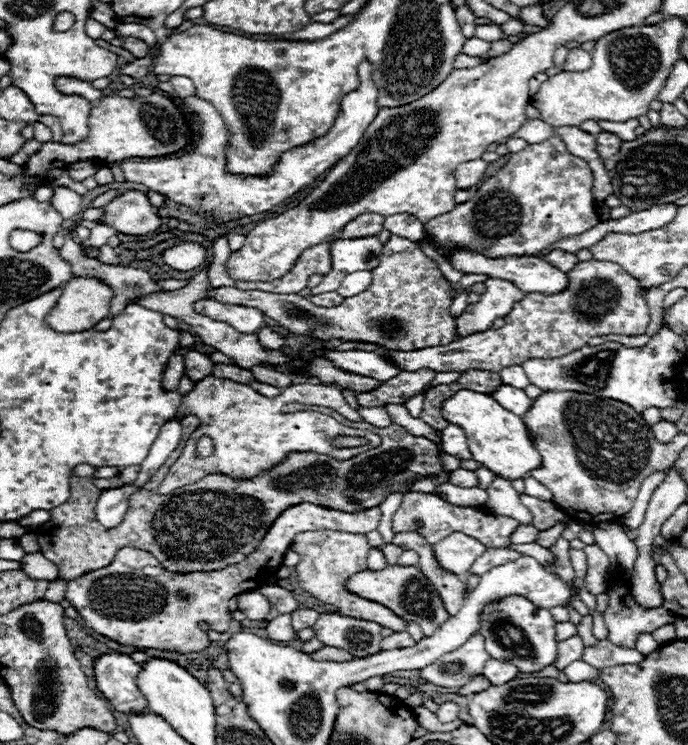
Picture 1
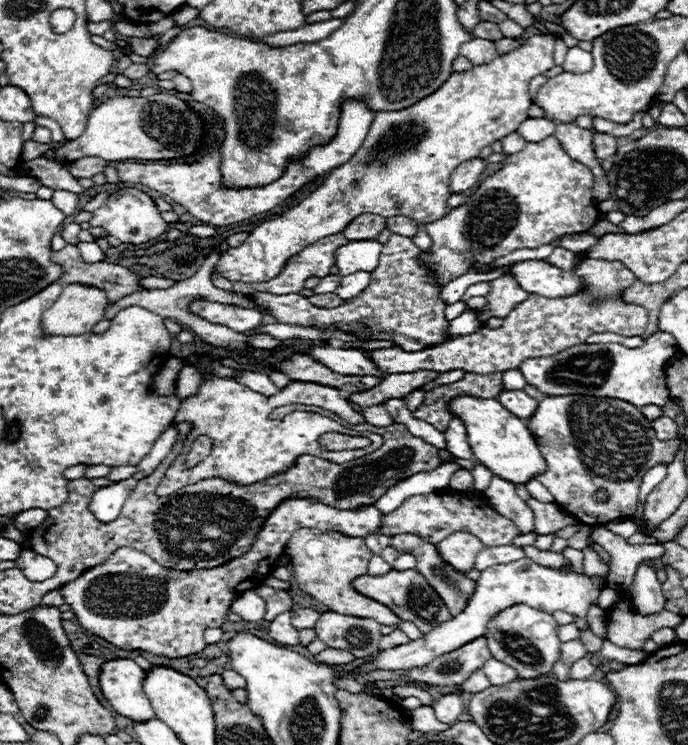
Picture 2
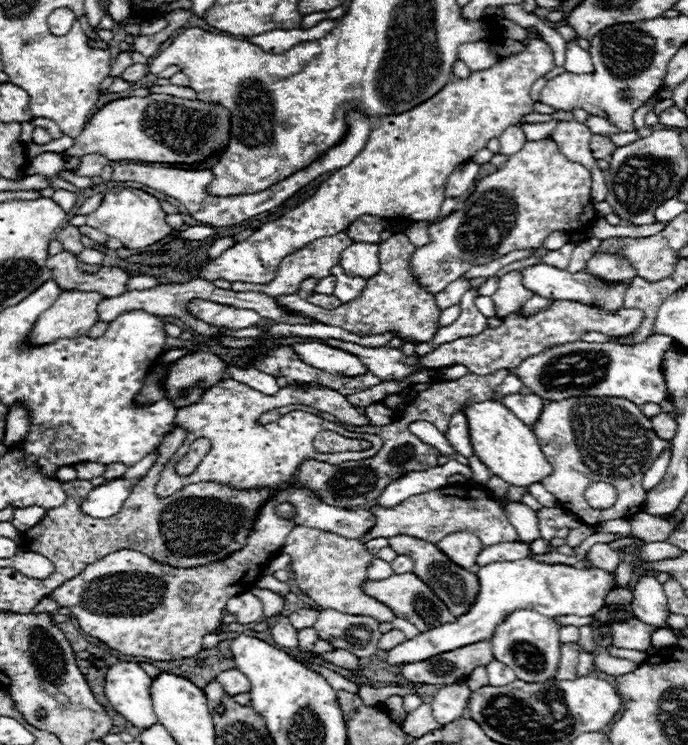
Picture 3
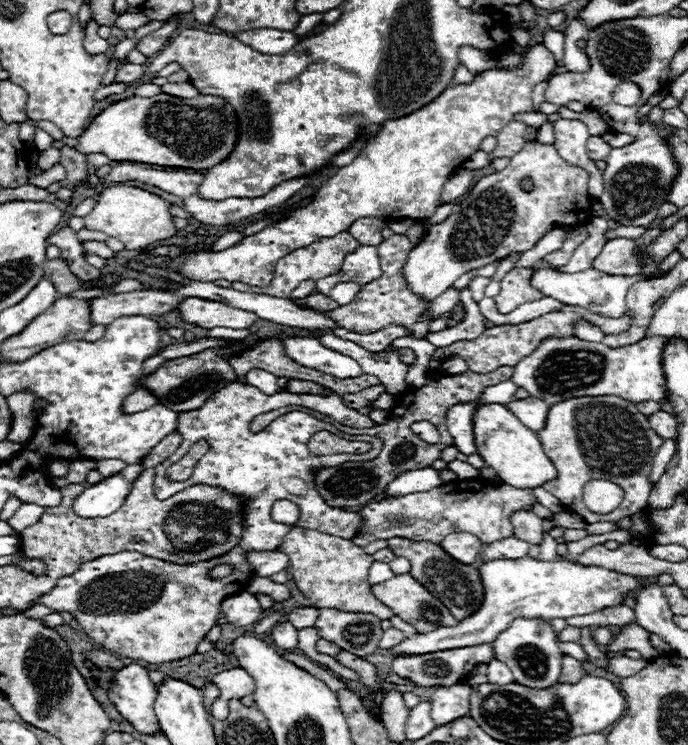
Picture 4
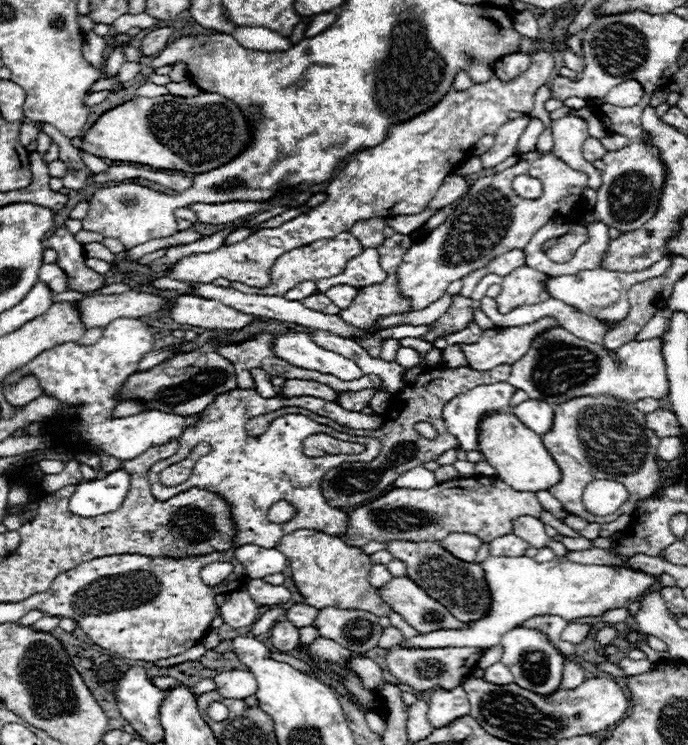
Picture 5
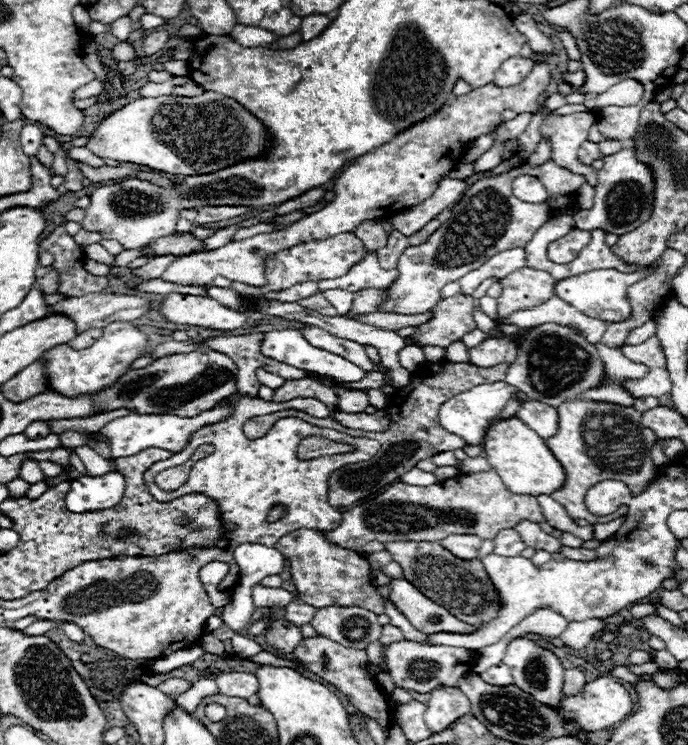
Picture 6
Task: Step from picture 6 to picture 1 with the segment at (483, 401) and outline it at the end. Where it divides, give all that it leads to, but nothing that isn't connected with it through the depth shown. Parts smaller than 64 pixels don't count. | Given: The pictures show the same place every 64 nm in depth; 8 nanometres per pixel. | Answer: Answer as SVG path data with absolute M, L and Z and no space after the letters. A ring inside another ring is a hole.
M508 366L508 368L500 370L500 374L502 374L502 382L512 384L514 388L526 388L530 384L522 366ZM450 424L448 428L444 428L444 430L440 432L440 438L442 438L440 448L442 448L446 454L450 454L450 456L454 456L454 458L460 458L460 460L470 460L470 458L472 458L462 428Z

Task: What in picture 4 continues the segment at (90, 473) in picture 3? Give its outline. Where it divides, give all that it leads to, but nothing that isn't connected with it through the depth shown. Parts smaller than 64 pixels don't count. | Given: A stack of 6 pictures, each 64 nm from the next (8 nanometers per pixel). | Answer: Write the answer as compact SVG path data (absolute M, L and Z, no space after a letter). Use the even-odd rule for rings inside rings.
M74 460L74 462L68 462L68 468L70 468L70 472L68 472L66 478L52 478L52 482L58 488L62 488L70 482L86 482L88 472L96 470L96 462L92 462L92 460Z

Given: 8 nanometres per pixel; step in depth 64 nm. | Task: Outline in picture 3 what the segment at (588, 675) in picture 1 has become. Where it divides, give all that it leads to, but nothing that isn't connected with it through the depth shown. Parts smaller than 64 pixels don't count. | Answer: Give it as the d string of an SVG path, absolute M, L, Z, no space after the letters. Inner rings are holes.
M582 652L578 656L578 676L588 676L592 670L594 670L594 662L592 662L592 656L588 652Z

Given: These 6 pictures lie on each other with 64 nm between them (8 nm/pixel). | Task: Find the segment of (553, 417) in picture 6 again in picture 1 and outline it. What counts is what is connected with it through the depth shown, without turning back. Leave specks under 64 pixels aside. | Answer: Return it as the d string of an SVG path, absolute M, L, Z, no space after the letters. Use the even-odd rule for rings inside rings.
M500 384L500 388L496 388L492 392L492 398L496 402L500 402L502 408L508 408L516 416L524 416L528 412L528 408L532 406L532 400L524 394L524 390L512 388L508 384Z

